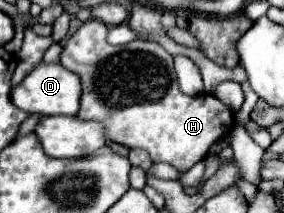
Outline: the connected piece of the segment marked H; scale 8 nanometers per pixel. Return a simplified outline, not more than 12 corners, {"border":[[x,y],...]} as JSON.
{"border":[[68,39],[78,117],[188,171],[234,125],[214,95],[180,93],[172,55]]}

